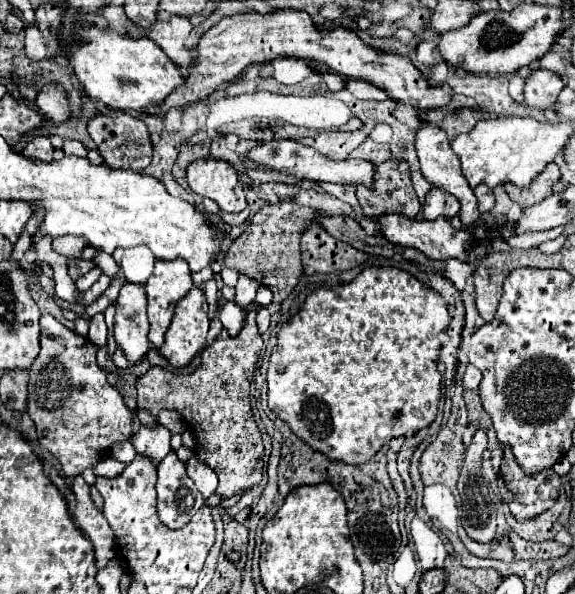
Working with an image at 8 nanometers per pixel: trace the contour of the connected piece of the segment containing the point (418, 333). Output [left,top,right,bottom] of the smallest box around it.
[268,267,450,465]

